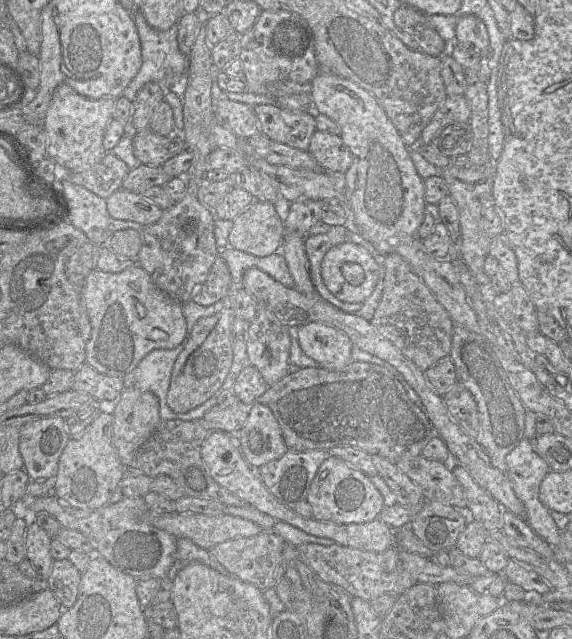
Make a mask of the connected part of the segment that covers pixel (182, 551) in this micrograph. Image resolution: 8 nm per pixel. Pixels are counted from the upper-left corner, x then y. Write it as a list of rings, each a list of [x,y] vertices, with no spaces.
[[[184,537],[176,538],[175,558],[167,572],[167,577],[173,579],[175,575],[190,562],[200,562],[206,566],[220,572],[221,574],[232,576],[210,553],[189,539]]]

